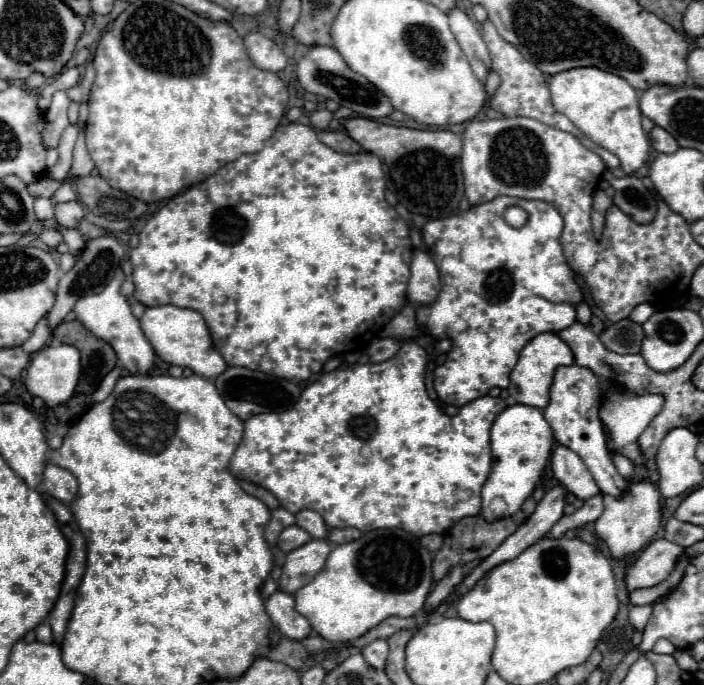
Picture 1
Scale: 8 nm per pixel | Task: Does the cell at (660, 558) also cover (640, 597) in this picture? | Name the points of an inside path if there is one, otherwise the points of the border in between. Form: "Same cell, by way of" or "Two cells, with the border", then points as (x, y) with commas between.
Two cells, with the border (629, 593), (634, 592), (634, 590), (657, 586), (664, 580), (667, 580), (668, 576), (673, 572), (678, 558), (684, 553)

